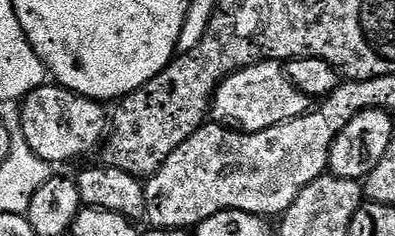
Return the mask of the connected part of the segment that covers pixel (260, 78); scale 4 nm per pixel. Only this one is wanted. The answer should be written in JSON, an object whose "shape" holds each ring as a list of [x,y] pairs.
{"shape":[[[261,61],[258,65],[251,65],[248,69],[229,75],[216,87],[210,116],[216,122],[240,133],[256,133],[277,127],[277,123],[297,119],[309,112],[312,105],[312,98],[293,87],[287,78],[286,68],[280,62]]]}

